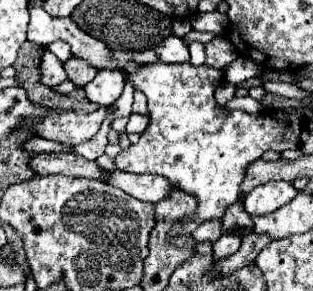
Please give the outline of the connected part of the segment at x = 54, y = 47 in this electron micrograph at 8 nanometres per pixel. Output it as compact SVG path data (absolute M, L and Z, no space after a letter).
M64 41L50 43L50 45L48 45L48 51L52 51L60 61L64 61L64 59L68 59L68 57L70 57L70 47L68 47Z

